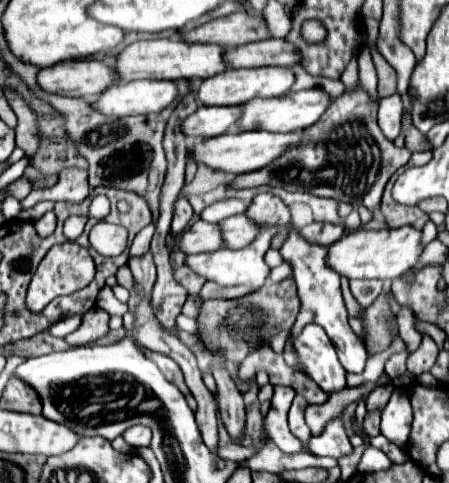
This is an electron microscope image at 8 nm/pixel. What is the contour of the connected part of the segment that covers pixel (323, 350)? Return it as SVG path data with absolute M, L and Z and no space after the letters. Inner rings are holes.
M306 325L300 333L300 337L294 339L294 347L298 353L298 361L304 365L304 373L308 377L312 377L312 381L316 381L316 385L320 385L326 393L332 393L332 391L346 387L346 371L338 361L338 355L336 355L332 341L318 325Z

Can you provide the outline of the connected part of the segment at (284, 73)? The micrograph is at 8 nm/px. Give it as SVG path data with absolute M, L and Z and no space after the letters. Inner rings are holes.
M256 67L256 69L226 69L202 81L198 89L200 105L240 105L252 97L282 97L290 91L294 75L288 67Z

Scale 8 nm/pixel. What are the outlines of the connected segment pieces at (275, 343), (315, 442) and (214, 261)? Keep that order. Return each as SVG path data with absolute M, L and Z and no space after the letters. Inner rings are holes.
M282 330L272 337L270 344L274 352L283 353L289 334L290 330Z
M336 417L326 429L324 433L316 439L312 437L310 439L310 451L314 455L328 455L328 457L334 457L334 459L340 459L344 455L350 455L352 453L352 445L344 433L344 427L340 423L340 417Z
M268 227L268 229L262 229L258 233L258 237L242 247L242 249L218 249L218 251L212 251L212 253L200 253L200 255L186 255L186 265L200 277L204 277L206 281L214 281L222 287L226 285L250 285L252 289L258 289L260 285L264 285L268 273L270 273L270 267L264 263L264 253L268 251L270 247L270 241L272 241L272 231L278 231L278 227Z

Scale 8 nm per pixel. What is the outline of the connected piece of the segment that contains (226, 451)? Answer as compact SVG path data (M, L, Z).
M228 443L226 447L216 447L216 455L220 459L232 459L232 461L244 461L244 459L250 459L254 455L254 449L248 449L248 447L242 447L242 445L234 445L234 443Z

